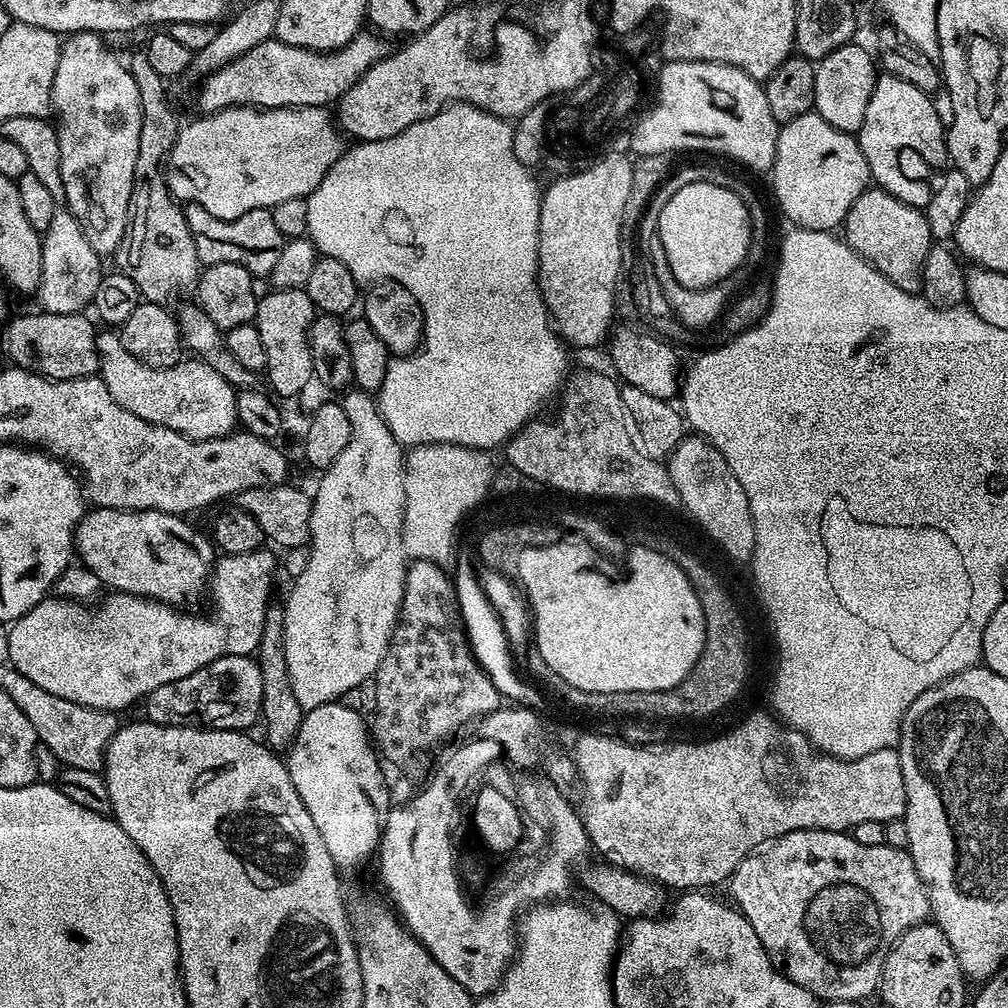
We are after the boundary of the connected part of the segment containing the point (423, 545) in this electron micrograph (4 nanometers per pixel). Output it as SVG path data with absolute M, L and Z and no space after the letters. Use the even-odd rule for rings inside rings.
M422 444L407 453L404 466L406 506L404 507L404 550L412 560L426 560L429 564L447 565L453 559L452 543L456 532L461 531L460 523L464 509L475 504L488 485L488 460L478 456L479 448L463 448L457 444Z

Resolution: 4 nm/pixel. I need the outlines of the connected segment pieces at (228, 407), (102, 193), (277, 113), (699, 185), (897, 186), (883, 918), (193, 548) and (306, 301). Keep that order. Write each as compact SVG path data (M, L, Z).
M116 330L97 331L96 345L100 351L98 375L106 382L110 398L114 398L122 410L130 410L130 414L138 414L138 418L146 422L166 426L192 440L229 436L237 427L237 389L204 360L184 358L169 368L151 368L126 350Z
M73 32L61 43L60 57L58 58L58 70L54 74L54 86L52 87L51 111L56 112L56 133L58 134L58 154L62 162L62 182L64 183L63 203L80 222L81 230L86 236L86 241L101 258L111 257L119 249L124 240L124 233L128 231L130 209L132 207L132 183L134 182L134 162L138 162L138 134L142 130L142 106L138 98L138 86L130 74L127 63L119 60L110 49L104 45L105 37L99 32Z
M302 106L301 108L224 108L221 112L204 114L199 117L201 120L192 120L188 125L181 127L176 133L176 141L170 150L166 161L166 175L168 178L168 189L173 200L183 202L185 205L197 204L214 218L219 220L233 220L242 218L255 208L272 209L278 202L287 202L290 198L307 198L312 191L322 182L322 178L338 162L340 155L346 151L345 133L341 132L333 113L327 107L315 108L314 106Z
M696 182L685 186L670 202L663 207L658 219L657 234L661 236L662 247L666 250L666 262L673 271L674 278L688 288L708 288L723 282L728 275L749 259L748 248L751 246L751 219L742 198L731 190L707 182Z
M877 75L874 94L870 94L870 106L866 106L866 118L862 118L858 139L875 187L884 189L910 206L924 209L932 197L933 185L915 180L904 169L904 163L909 156L916 164L945 167L948 160L946 127L938 120L933 97L918 90L918 86L910 86L910 82L902 82L902 78Z
M803 828L782 834L777 840L761 844L756 851L750 853L732 871L731 884L731 903L740 909L740 913L748 919L750 926L754 926L754 934L758 934L758 942L762 942L766 954L772 959L773 966L786 978L790 978L790 982L810 990L824 1002L833 1000L863 1002L872 991L873 995L881 987L884 959L888 956L890 949L895 946L897 938L916 924L925 923L932 910L928 901L928 889L925 888L922 878L918 878L918 870L905 849L894 849L884 843L876 846L862 846L862 842L855 840L847 831L831 832L821 828Z
M93 507L90 511L85 513L81 518L80 525L76 528L76 543L74 545L75 555L78 557L79 563L83 564L85 568L91 570L93 574L99 578L101 585L105 589L112 592L125 592L131 596L145 596L147 600L157 600L163 604L170 604L173 606L192 606L200 595L205 595L206 589L210 584L210 577L214 567L214 561L217 559L218 552L214 547L213 541L207 535L204 536L196 528L191 528L187 524L183 515L174 512L159 512L158 510L126 510L125 508L97 508Z
M303 288L268 290L265 296L263 293L257 299L254 323L258 334L262 334L262 346L266 350L267 387L277 397L296 396L308 383L313 383L314 362L310 358L308 335L312 332L312 321L317 315L314 302L310 302L310 294Z

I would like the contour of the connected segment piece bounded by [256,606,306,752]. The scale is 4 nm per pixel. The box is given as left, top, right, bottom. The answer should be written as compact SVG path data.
M270 606L266 612L266 622L262 630L262 639L256 651L259 673L262 674L261 721L266 728L265 743L276 752L287 751L296 738L306 712L297 701L293 684L289 678L289 667L286 665L285 650L285 614L283 607Z

